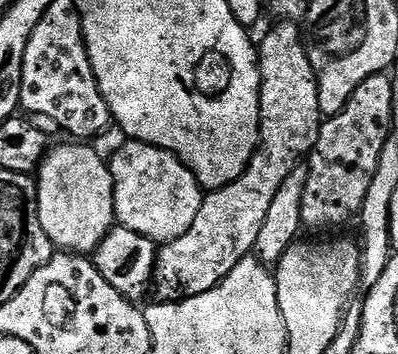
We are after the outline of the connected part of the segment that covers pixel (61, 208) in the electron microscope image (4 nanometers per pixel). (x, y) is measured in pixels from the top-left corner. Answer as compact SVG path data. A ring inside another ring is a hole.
M67 142L56 149L54 147L45 156L45 161L38 169L38 178L36 179L38 217L42 221L42 229L46 229L46 237L50 237L53 248L64 253L88 257L100 247L100 242L111 233L117 222L112 168L109 160L103 159L87 142Z

